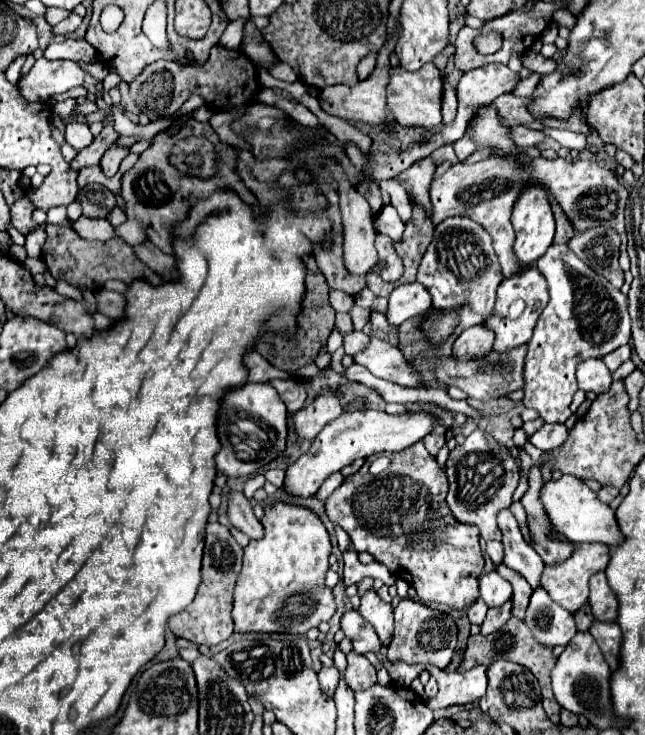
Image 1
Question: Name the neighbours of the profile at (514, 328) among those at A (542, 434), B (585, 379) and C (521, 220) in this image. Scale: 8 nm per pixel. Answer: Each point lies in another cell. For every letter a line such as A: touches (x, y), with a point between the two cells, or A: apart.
A: apart
B: apart
C: touches (527, 268)

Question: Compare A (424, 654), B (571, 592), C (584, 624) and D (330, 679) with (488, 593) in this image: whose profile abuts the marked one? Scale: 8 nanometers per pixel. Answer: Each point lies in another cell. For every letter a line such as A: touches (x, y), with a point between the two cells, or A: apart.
A: apart
B: apart
C: apart
D: apart

